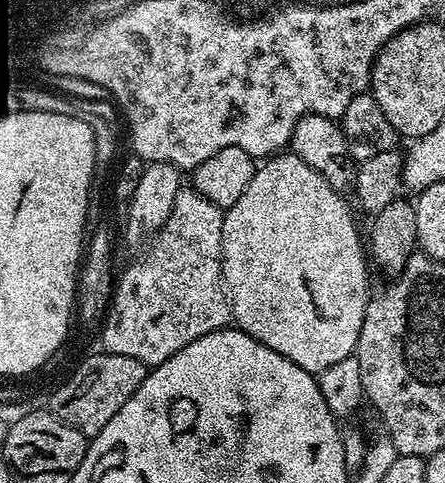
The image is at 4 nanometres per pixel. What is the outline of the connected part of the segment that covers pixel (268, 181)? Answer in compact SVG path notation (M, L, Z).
M276 154L265 159L257 167L254 178L250 178L250 186L246 186L246 190L242 190L242 198L238 198L238 202L234 202L234 206L226 209L221 222L221 274L230 301L230 316L235 327L239 328L241 332L250 334L250 338L270 346L270 350L282 354L282 358L290 358L290 362L294 362L294 366L302 366L302 370L313 374L318 374L322 370L326 370L326 366L334 366L334 362L342 362L342 358L355 353L366 314L366 306L370 299L370 291L368 292L370 260L366 255L366 244L362 239L362 232L360 234L356 229L356 220L352 217L352 212L348 209L348 204L344 199L345 197L341 193L334 191L325 182L322 174L310 170L310 166L306 166L306 162L302 162L302 158L291 154Z

